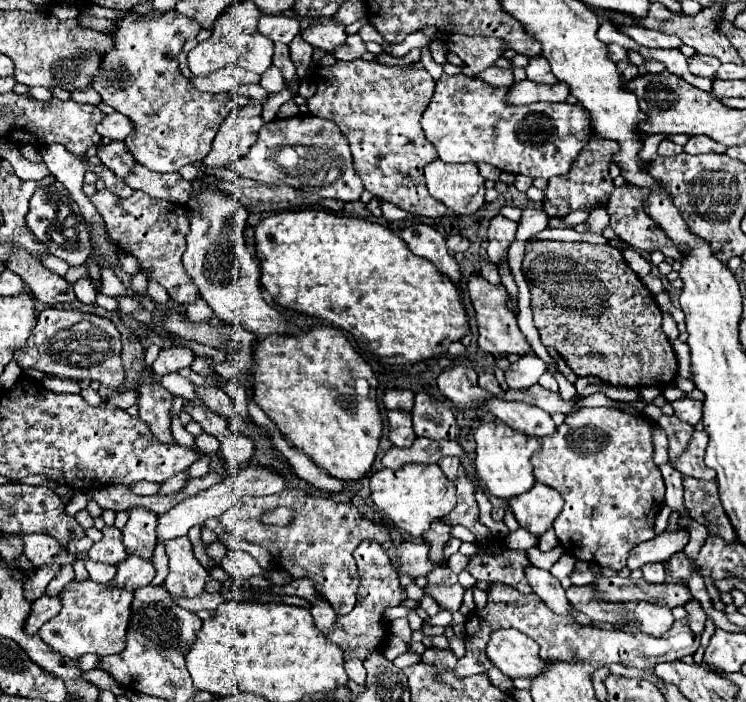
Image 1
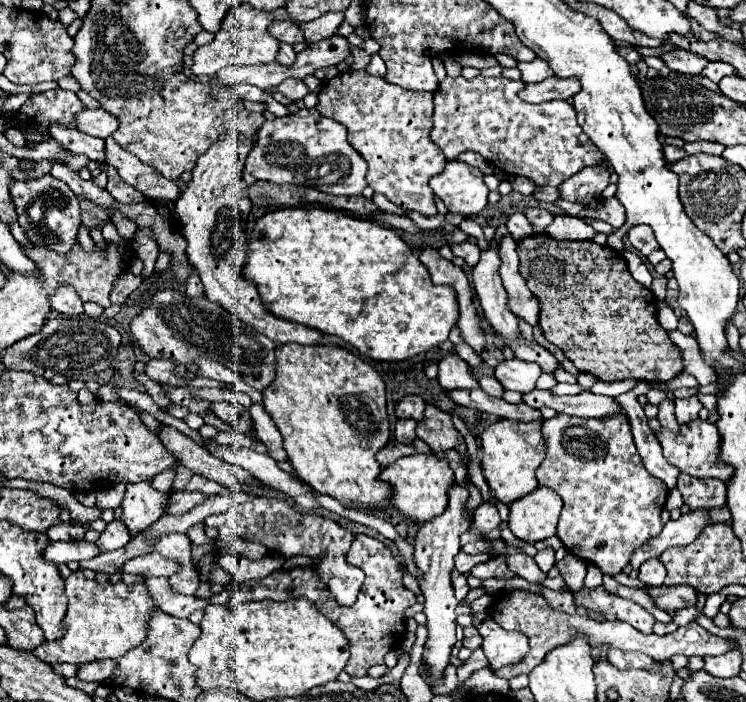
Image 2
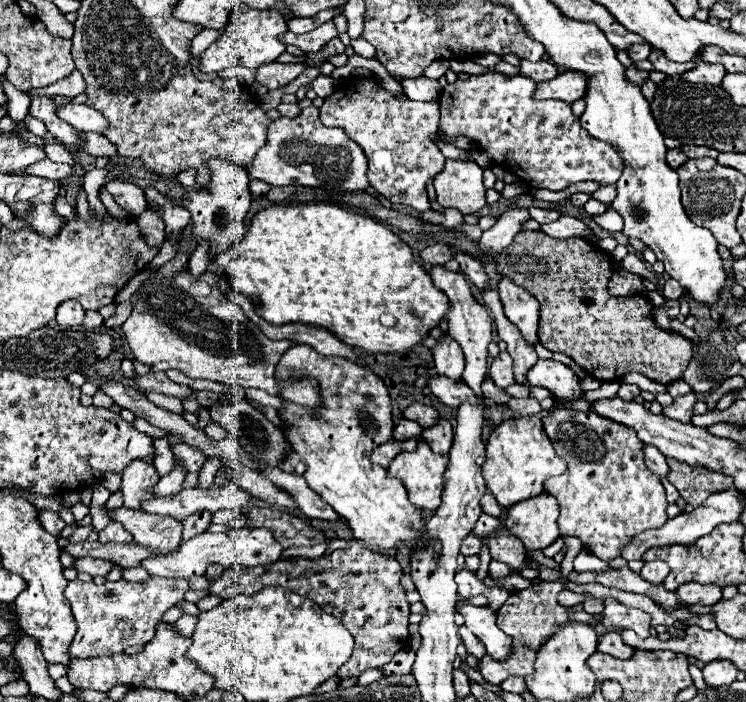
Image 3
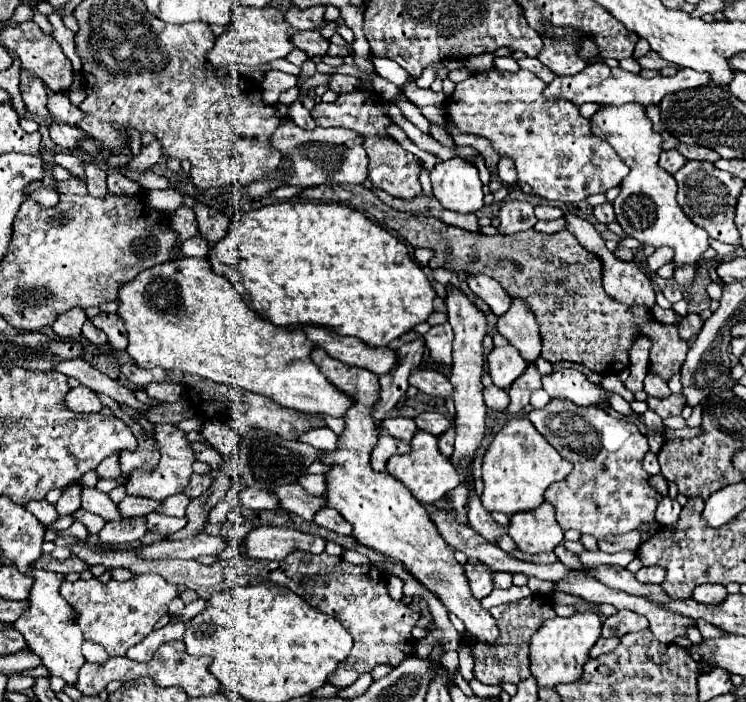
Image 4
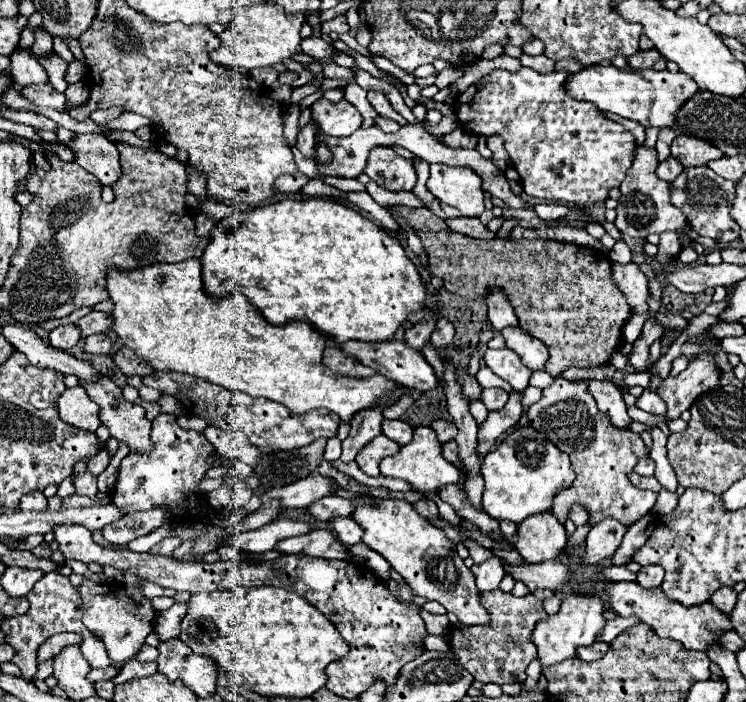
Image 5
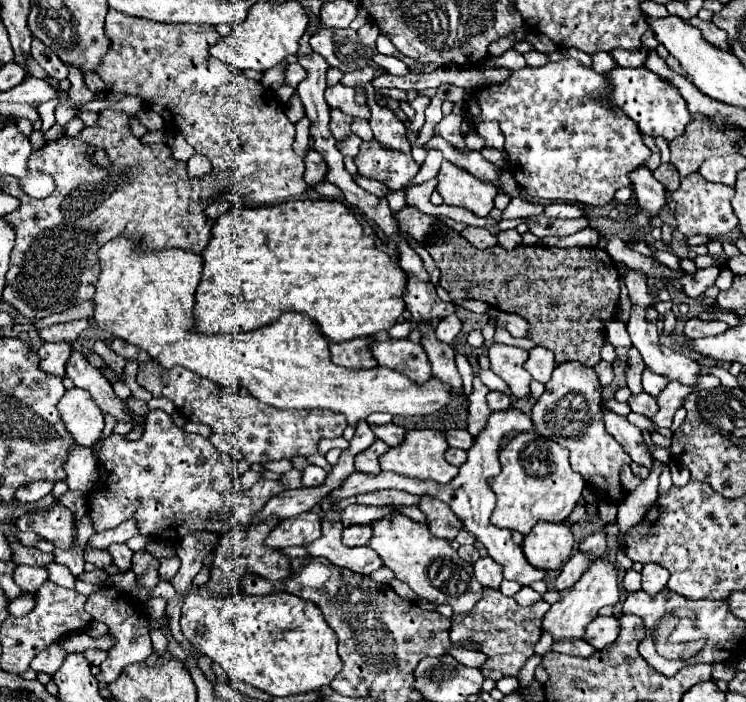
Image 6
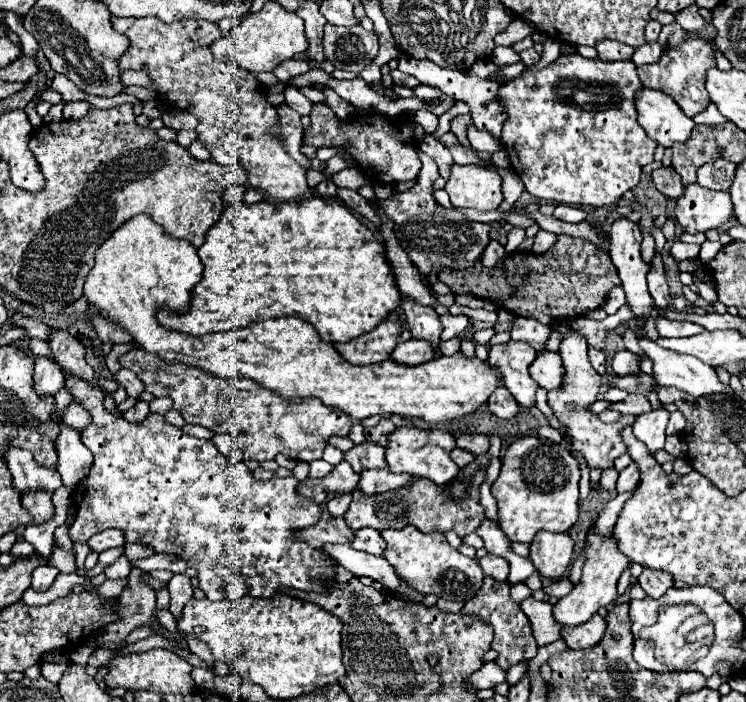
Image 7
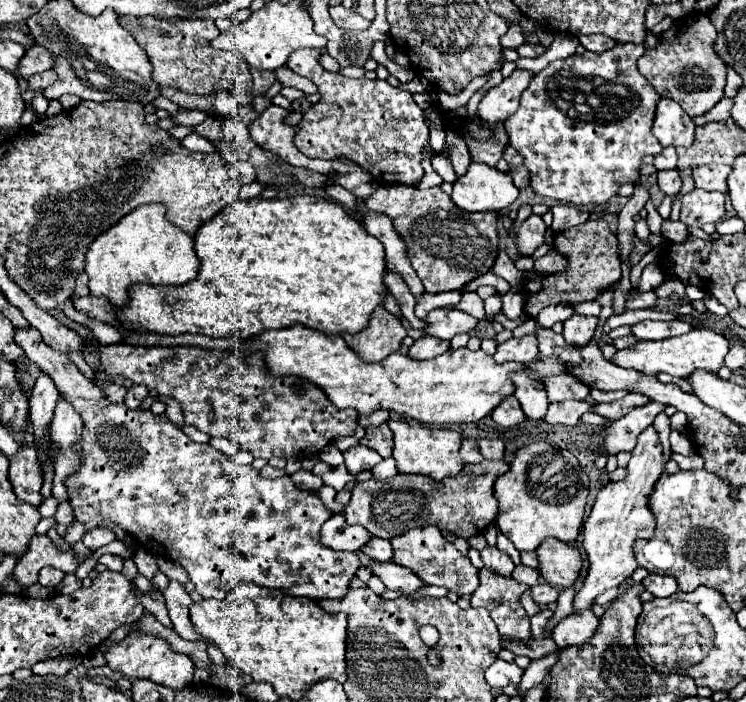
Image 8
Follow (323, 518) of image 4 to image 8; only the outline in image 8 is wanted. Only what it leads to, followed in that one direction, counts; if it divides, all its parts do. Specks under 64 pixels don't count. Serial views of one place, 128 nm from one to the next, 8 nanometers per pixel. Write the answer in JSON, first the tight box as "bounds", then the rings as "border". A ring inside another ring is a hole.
{"bounds":[362,536,392,562],"border":[[[372,536],[372,540],[368,540],[368,544],[364,544],[362,550],[366,556],[380,560],[380,562],[388,562],[392,558],[392,546],[388,540],[382,540],[378,536]]]}

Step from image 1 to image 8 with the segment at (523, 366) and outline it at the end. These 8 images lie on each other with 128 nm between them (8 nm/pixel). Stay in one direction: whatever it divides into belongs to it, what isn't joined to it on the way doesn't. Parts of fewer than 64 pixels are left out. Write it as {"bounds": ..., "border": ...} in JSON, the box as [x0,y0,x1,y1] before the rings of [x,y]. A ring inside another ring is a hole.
{"bounds":[494,336,550,420],"border":[[[524,336],[524,338],[510,338],[504,344],[498,344],[494,360],[504,362],[504,360],[514,360],[520,364],[530,364],[534,358],[538,358],[538,342],[534,336]],[[526,370],[512,372],[512,382],[516,384],[514,396],[518,398],[526,418],[532,418],[532,420],[544,418],[546,408],[550,404],[544,386],[538,380],[532,380],[532,376]]]}

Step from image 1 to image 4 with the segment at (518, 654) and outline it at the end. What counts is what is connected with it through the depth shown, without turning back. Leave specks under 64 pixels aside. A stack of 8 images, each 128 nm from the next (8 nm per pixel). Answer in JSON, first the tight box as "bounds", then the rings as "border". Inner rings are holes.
{"bounds":[310,348,500,644],"border":[[[314,348],[310,354],[312,362],[340,392],[350,396],[354,402],[344,414],[344,432],[338,436],[336,450],[320,450],[318,458],[330,466],[326,472],[326,504],[336,508],[350,524],[352,536],[384,556],[398,560],[412,572],[430,592],[434,592],[448,612],[456,614],[466,630],[476,636],[482,644],[494,644],[500,636],[496,622],[488,610],[472,596],[464,568],[454,560],[454,550],[444,542],[436,524],[430,520],[426,508],[412,496],[412,492],[390,474],[378,474],[370,466],[370,452],[378,442],[378,422],[374,420],[374,406],[380,400],[378,376],[370,370],[348,366],[340,360],[330,358],[322,348]]]}

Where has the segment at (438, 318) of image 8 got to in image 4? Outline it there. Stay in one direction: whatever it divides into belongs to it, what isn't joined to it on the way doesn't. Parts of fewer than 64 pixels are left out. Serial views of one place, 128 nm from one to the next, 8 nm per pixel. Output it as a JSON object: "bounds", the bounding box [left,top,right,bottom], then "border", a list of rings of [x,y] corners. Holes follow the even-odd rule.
{"bounds":[424,324,454,366],"border":[[[440,324],[440,326],[432,326],[430,332],[424,334],[426,346],[430,350],[430,356],[434,362],[440,362],[444,366],[452,364],[452,340],[454,340],[454,332],[450,328],[450,324]]]}

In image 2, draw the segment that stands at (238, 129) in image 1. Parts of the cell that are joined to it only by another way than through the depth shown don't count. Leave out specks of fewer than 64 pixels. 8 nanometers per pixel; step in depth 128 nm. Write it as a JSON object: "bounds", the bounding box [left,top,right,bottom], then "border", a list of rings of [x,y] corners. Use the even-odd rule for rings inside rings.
{"bounds":[174,132,320,344],"border":[[[226,132],[216,144],[208,148],[206,154],[198,158],[192,170],[192,182],[174,204],[176,214],[182,222],[182,234],[188,240],[188,260],[192,268],[198,270],[206,298],[214,304],[220,304],[224,310],[232,312],[246,324],[254,326],[256,332],[268,336],[276,344],[320,344],[318,330],[270,314],[258,296],[256,284],[242,276],[242,268],[246,264],[246,220],[252,208],[246,184],[242,182],[242,172],[250,150],[252,138],[236,132]]]}

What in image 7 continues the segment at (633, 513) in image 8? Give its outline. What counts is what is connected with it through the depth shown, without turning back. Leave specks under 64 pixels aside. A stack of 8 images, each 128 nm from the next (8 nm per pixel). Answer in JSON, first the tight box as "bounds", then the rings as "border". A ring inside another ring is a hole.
{"bounds":[554,406,670,626],"border":[[[664,406],[656,408],[652,412],[640,414],[636,418],[636,424],[632,426],[634,428],[634,436],[638,440],[642,440],[648,446],[650,452],[664,448],[664,438],[666,438],[664,430],[666,430],[668,418],[670,418],[670,412]],[[590,534],[588,542],[590,542],[590,546],[586,550],[586,564],[584,564],[580,582],[572,588],[572,592],[568,596],[560,598],[554,604],[554,618],[560,626],[584,624],[598,612],[598,608],[606,608],[606,606],[614,604],[618,598],[616,582],[618,582],[620,574],[624,572],[624,568],[628,566],[628,560],[624,556],[620,556],[614,538],[602,538],[598,534]]]}

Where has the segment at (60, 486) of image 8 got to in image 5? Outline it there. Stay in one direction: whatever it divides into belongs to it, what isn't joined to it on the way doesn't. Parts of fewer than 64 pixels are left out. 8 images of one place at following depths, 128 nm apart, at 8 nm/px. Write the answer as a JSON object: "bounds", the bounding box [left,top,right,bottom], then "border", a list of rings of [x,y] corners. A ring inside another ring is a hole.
{"bounds":[74,472,98,498],"border":[[[90,472],[74,476],[74,486],[76,486],[76,494],[80,494],[80,496],[94,498],[98,494],[98,486],[94,484],[94,476]]]}

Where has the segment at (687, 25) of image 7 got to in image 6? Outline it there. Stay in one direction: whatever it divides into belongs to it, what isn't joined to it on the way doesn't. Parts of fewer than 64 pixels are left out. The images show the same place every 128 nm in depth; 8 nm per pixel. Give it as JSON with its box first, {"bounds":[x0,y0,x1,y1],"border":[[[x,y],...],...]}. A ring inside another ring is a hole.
{"bounds":[688,16,730,50],"border":[[[698,16],[690,18],[688,22],[690,22],[692,26],[696,26],[698,30],[702,30],[702,36],[704,36],[708,42],[712,42],[712,44],[716,44],[716,46],[724,48],[724,50],[730,50],[730,44],[728,44],[728,34],[726,34],[724,30],[716,28],[712,22],[702,22]]]}

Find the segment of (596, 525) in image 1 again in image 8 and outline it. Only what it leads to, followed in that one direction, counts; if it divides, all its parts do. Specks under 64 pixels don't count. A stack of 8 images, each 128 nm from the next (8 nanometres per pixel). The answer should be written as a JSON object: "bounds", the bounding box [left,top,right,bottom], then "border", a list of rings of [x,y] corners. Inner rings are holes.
{"bounds":[564,314,666,456],"border":[[[574,314],[572,318],[568,318],[564,322],[564,340],[570,344],[570,346],[586,346],[592,336],[594,336],[594,328],[598,324],[598,318],[592,318],[592,316],[580,316],[580,314]],[[648,402],[644,408],[636,408],[624,418],[610,422],[604,428],[588,428],[592,450],[600,456],[614,456],[622,450],[632,450],[636,444],[636,436],[654,422],[656,414],[666,406],[660,402]]]}

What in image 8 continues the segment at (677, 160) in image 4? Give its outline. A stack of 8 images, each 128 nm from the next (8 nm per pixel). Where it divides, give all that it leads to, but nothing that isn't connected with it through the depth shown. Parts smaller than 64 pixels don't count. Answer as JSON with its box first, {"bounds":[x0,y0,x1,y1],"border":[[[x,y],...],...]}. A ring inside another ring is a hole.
{"bounds":[658,170,682,196],"border":[[[660,170],[658,172],[658,188],[666,196],[676,196],[682,188],[682,180],[680,180],[678,170]]]}

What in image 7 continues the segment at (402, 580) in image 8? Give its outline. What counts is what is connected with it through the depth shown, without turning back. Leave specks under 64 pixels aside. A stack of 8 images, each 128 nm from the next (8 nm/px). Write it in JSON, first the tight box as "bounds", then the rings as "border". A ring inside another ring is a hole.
{"bounds":[322,544,400,590],"border":[[[326,544],[322,552],[358,578],[360,576],[374,578],[386,590],[396,590],[400,586],[400,578],[396,576],[394,568],[384,560],[384,556],[374,556],[368,552],[354,550],[350,544]]]}

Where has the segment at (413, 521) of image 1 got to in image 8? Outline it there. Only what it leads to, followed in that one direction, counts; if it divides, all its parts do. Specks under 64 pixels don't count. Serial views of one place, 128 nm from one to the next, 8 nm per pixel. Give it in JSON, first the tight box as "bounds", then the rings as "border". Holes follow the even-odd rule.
{"bounds":[388,420,462,480],"border":[[[390,420],[388,422],[392,434],[394,434],[394,452],[392,458],[396,460],[398,472],[406,474],[424,474],[432,480],[442,480],[446,476],[456,476],[462,470],[462,460],[458,456],[458,448],[462,442],[462,436],[454,430],[446,428],[424,428],[424,426],[410,426],[406,422]]]}

